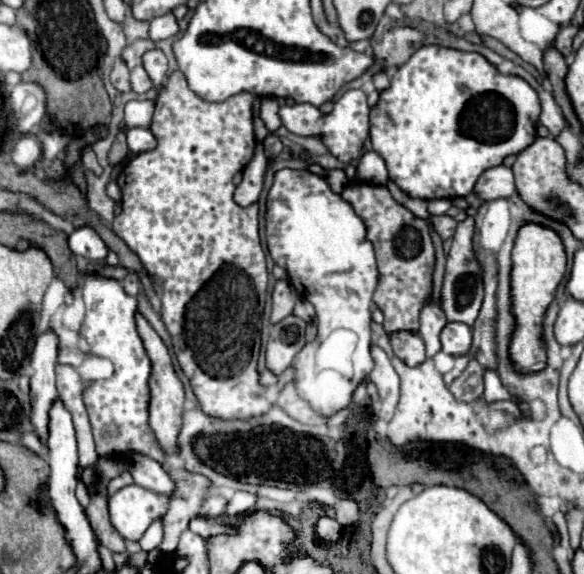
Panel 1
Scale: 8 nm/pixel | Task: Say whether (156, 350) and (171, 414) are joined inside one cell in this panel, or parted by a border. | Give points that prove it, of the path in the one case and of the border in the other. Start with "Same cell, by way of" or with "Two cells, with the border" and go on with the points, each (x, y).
Same cell, by way of (164, 397)

